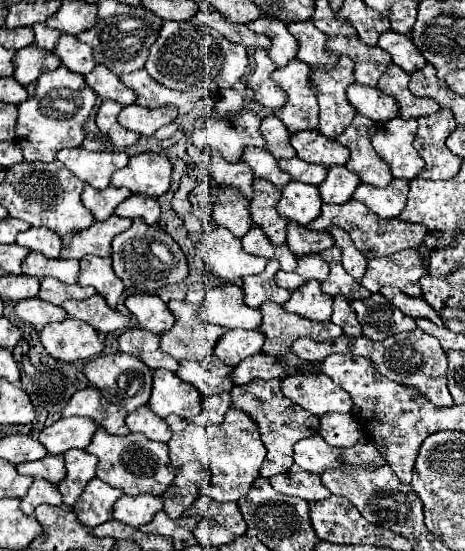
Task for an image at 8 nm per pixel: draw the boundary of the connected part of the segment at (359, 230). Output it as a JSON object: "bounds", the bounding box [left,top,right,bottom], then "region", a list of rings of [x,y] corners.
{"bounds":[308,199,428,259],"region":[[[350,199],[344,205],[324,203],[322,205],[322,213],[308,225],[308,229],[312,229],[312,231],[326,231],[330,225],[336,225],[336,227],[342,227],[344,231],[348,231],[350,237],[352,237],[352,241],[354,241],[354,245],[368,259],[386,257],[386,255],[392,255],[392,253],[402,251],[402,249],[418,247],[422,243],[424,235],[428,233],[428,229],[424,225],[406,223],[406,221],[400,221],[398,217],[396,219],[380,219],[378,215],[374,215],[370,209],[366,209],[366,205],[362,205],[356,199]]]}

